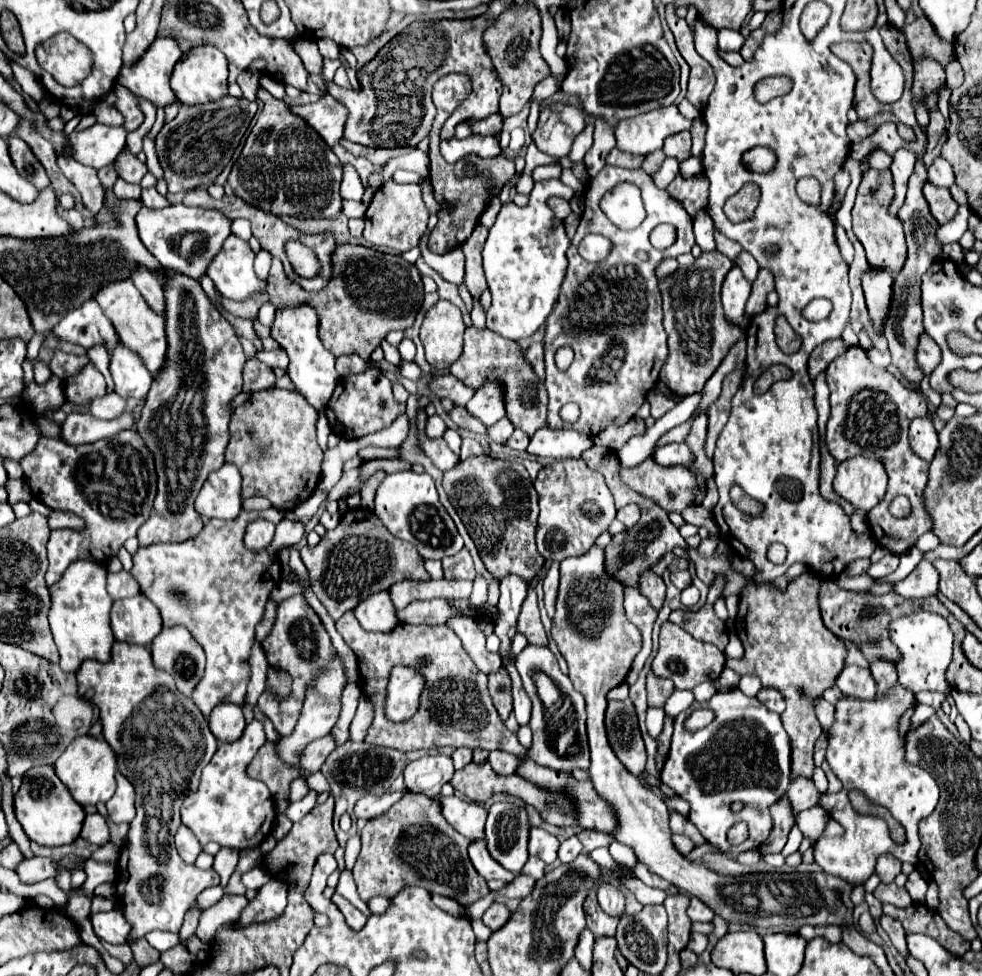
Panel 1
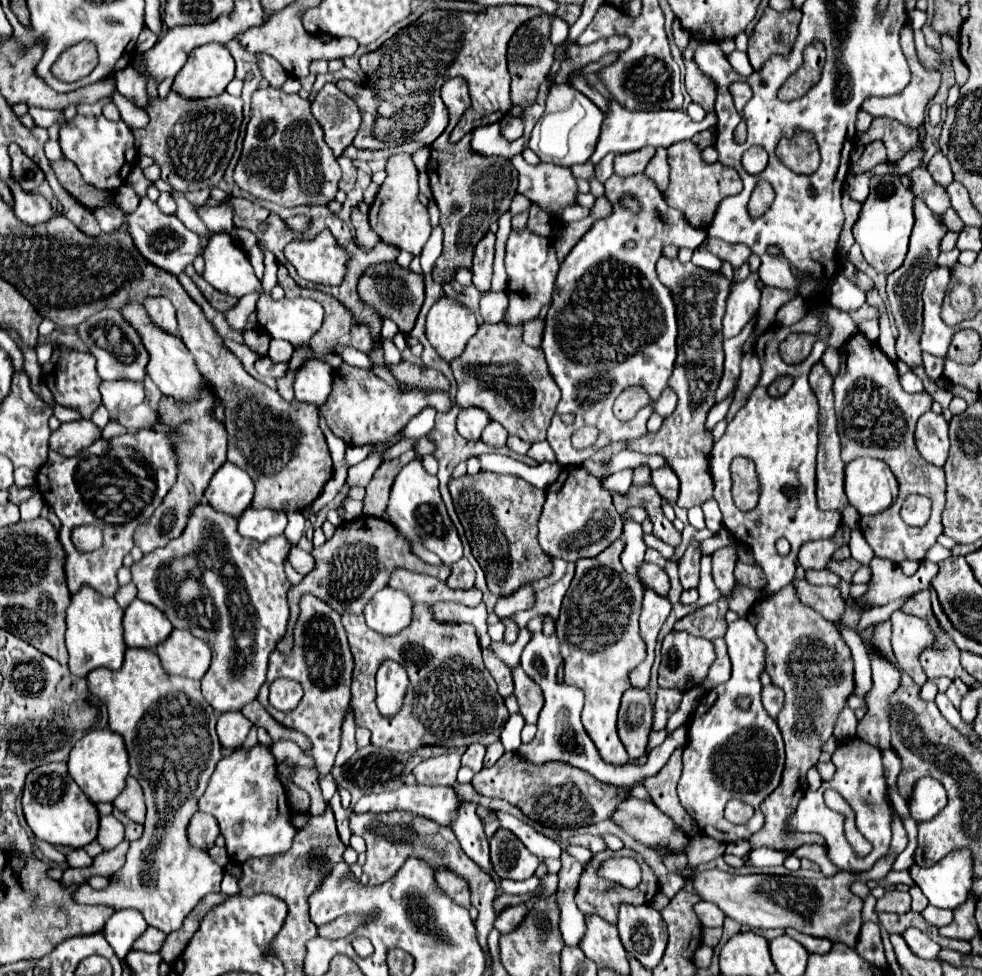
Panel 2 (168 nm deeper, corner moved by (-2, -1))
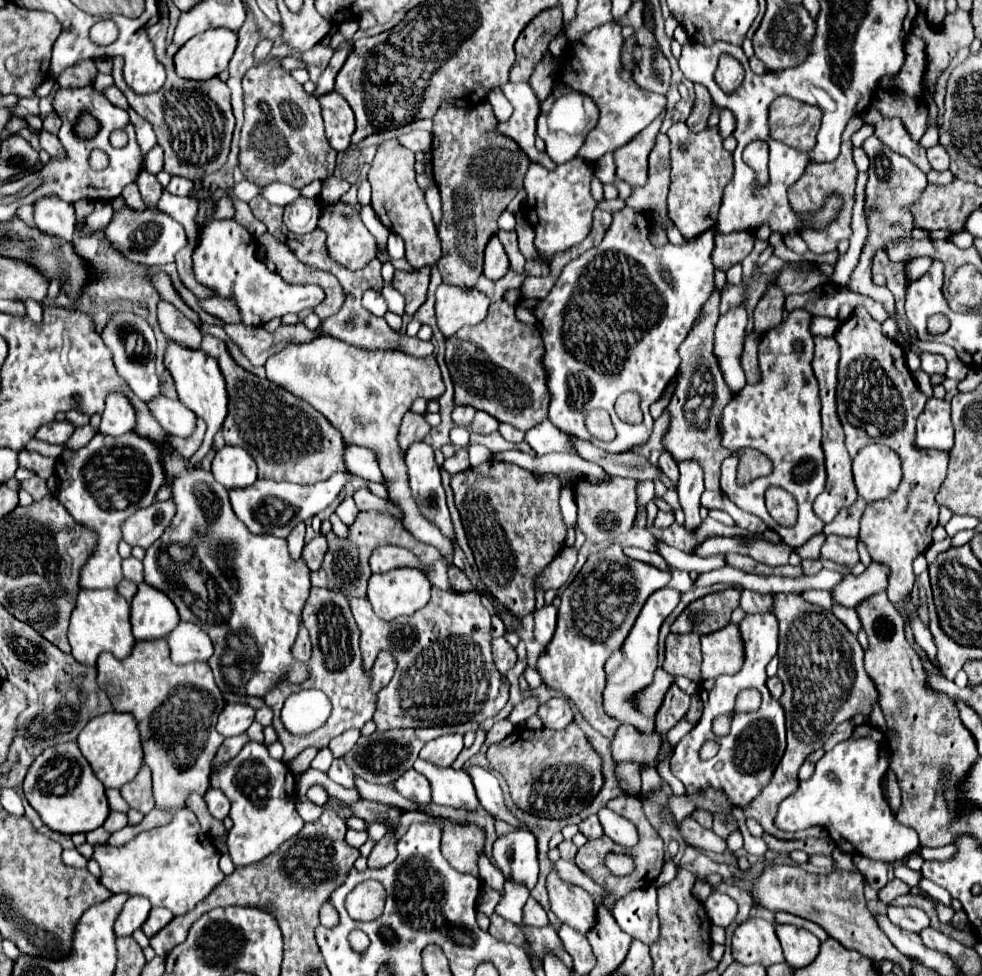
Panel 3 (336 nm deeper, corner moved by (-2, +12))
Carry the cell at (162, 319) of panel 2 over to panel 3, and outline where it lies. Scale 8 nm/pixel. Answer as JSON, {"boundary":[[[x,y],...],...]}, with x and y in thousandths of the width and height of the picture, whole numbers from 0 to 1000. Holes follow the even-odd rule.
{"boundary":[[[164,308],[162,310],[162,317],[160,317],[160,323],[162,323],[162,335],[164,339],[178,351],[184,351],[186,356],[192,356],[192,358],[203,358],[205,356],[205,339],[201,337],[201,333],[190,327],[184,319],[180,319],[176,315],[176,310],[170,310],[170,308]]]}

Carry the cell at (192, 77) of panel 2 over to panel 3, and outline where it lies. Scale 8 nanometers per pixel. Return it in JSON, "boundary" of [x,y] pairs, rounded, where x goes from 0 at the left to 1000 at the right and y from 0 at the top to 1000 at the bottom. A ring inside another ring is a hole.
{"boundary":[[[213,30],[195,38],[178,56],[180,75],[186,81],[215,81],[231,71],[241,48],[241,34],[235,30]]]}

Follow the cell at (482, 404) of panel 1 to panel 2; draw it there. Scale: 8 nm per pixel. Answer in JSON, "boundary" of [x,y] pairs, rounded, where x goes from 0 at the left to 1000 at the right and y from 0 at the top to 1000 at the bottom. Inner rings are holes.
{"boundary":[[[471,418],[465,426],[465,443],[476,451],[488,451],[498,432],[498,424],[492,418]]]}

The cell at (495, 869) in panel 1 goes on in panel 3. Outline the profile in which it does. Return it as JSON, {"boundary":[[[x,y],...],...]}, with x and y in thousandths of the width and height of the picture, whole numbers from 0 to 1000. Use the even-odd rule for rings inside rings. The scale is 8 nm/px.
{"boundary":[[[425,778],[421,788],[437,798],[441,823],[467,827],[467,829],[486,827],[488,821],[484,815],[484,806],[474,790],[463,790],[459,786],[445,786],[431,778]]]}

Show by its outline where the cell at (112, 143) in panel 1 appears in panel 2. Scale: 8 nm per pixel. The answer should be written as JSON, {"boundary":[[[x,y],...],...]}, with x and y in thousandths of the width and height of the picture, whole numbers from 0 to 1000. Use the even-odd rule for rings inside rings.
{"boundary":[[[76,119],[72,125],[62,127],[62,137],[60,137],[60,148],[68,164],[72,164],[80,176],[85,178],[85,184],[117,197],[129,182],[129,174],[137,170],[140,164],[140,152],[135,145],[133,131],[121,123],[121,125],[111,125],[107,119]]]}

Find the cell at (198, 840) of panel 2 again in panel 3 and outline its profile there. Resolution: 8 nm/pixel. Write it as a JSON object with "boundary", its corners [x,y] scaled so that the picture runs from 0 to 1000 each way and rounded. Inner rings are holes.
{"boundary":[[[215,808],[211,813],[211,827],[213,827],[213,833],[219,837],[219,839],[229,839],[233,835],[233,829],[235,829],[235,823],[233,819],[229,817],[227,810],[221,810],[221,808]]]}

